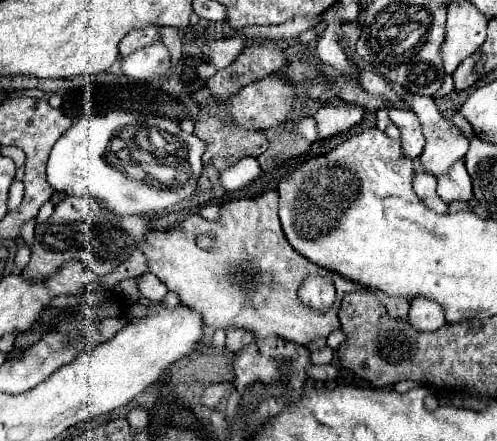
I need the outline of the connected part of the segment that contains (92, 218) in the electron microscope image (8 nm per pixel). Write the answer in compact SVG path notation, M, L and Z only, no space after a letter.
M64 197L50 215L48 221L36 225L36 235L32 243L32 259L22 271L26 277L48 277L60 269L68 259L80 259L94 275L104 277L112 273L128 255L138 247L138 243L148 233L150 219L142 215L116 215L102 207L100 201L90 197Z

